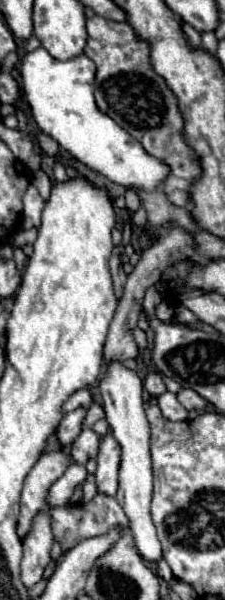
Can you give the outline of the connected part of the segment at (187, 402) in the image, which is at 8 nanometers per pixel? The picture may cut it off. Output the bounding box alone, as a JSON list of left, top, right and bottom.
[178,387,206,411]

